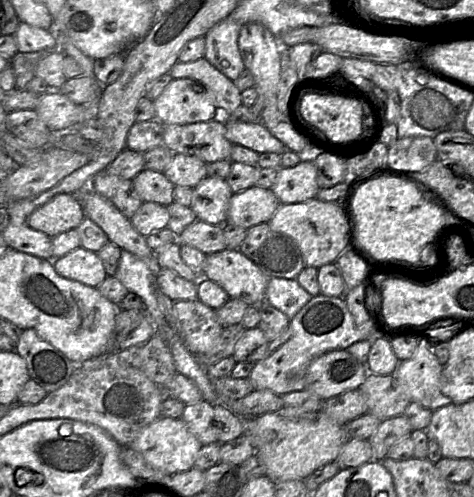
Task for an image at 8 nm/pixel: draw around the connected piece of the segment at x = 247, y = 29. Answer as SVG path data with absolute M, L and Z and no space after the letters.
M251 22L243 24L239 37L238 47L244 63L254 79L258 94L264 96L264 109L261 113L261 123L268 129L274 128L281 118L281 112L278 109L278 85L281 73L281 54L283 46L279 40L270 32L270 30L261 23Z

